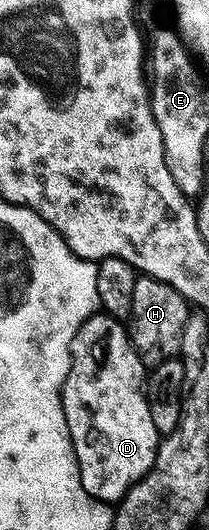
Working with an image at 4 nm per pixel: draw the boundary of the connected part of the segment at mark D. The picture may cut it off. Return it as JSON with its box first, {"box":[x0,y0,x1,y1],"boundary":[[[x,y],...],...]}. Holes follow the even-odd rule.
{"box":[63,312,161,504],"boundary":[[[102,312],[86,318],[81,328],[77,328],[77,336],[73,336],[71,367],[63,385],[63,411],[81,472],[81,484],[85,492],[97,500],[108,504],[118,503],[127,495],[127,489],[136,486],[153,468],[161,436],[157,432],[157,424],[153,424],[153,416],[149,416],[144,390],[145,367],[139,353],[131,349],[128,327],[120,319]],[[114,350],[127,354],[127,378],[115,378],[115,358],[111,355]]]}

